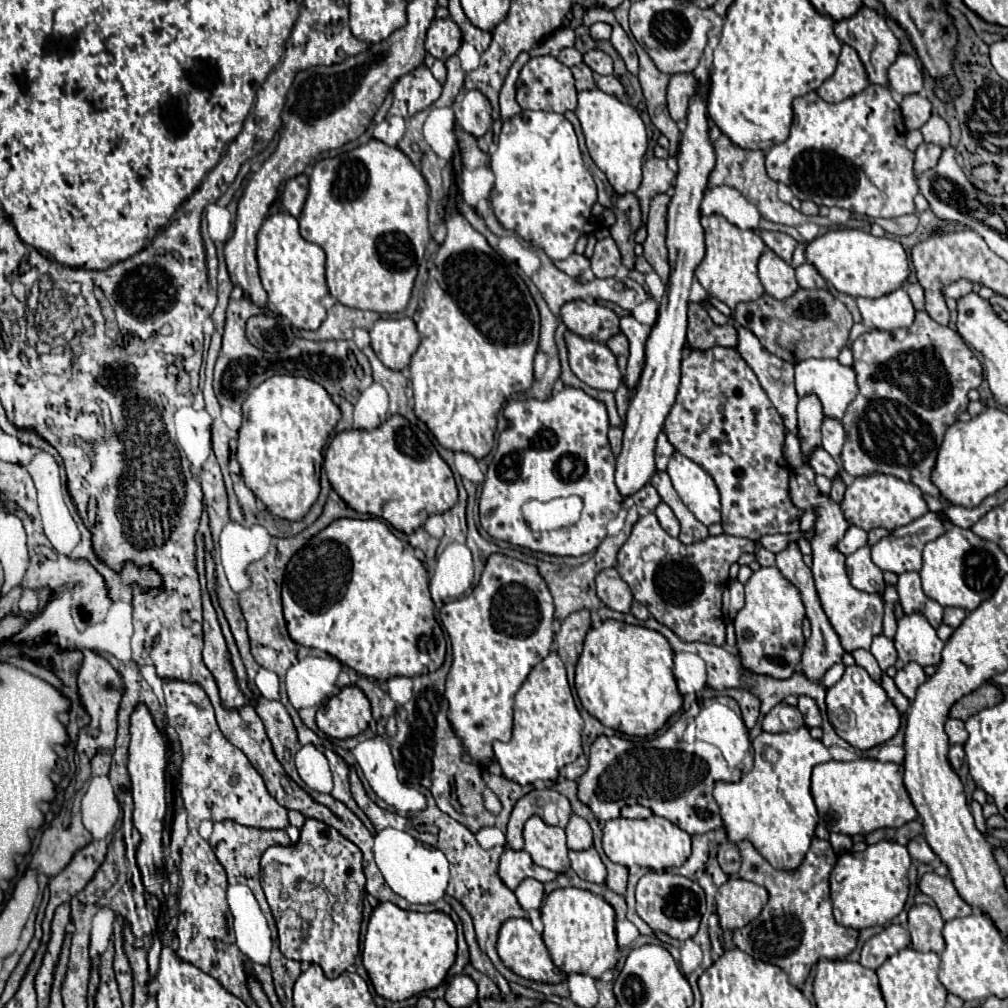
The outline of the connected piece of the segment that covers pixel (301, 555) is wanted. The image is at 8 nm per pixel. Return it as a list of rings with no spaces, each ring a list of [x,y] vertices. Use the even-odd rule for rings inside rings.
[[[338,518],[298,550],[286,568],[282,606],[290,638],[296,644],[328,652],[356,674],[378,682],[392,676],[434,672],[442,666],[446,656],[444,632],[434,620],[426,568],[414,556],[414,548],[406,540],[396,538],[378,518]]]

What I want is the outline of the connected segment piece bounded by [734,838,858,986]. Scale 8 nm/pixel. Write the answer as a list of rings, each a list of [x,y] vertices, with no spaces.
[[[814,838],[804,862],[792,870],[782,872],[772,868],[754,846],[747,840],[738,842],[742,858],[740,878],[760,884],[768,890],[770,898],[760,916],[740,930],[734,930],[734,944],[750,954],[754,960],[762,960],[782,968],[794,986],[802,984],[810,968],[822,960],[842,960],[846,958],[858,942],[858,932],[846,926],[840,926],[832,916],[830,900],[830,870],[834,868],[838,854],[832,850],[828,840]]]

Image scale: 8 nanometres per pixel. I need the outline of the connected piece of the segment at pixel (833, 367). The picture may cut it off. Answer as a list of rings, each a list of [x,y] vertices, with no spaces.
[[[808,358],[808,360],[798,362],[794,366],[794,372],[796,372],[794,386],[796,386],[798,398],[814,394],[822,402],[822,410],[824,410],[826,418],[842,420],[842,416],[846,412],[846,406],[858,394],[858,384],[856,384],[856,372],[854,372],[854,368],[840,364],[836,358]]]

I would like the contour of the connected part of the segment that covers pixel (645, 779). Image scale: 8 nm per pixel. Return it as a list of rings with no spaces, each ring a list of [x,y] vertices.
[[[715,697],[710,699],[698,699],[690,707],[683,711],[680,717],[672,723],[664,734],[660,736],[652,736],[652,738],[618,738],[618,736],[598,736],[594,740],[594,744],[590,746],[590,764],[588,770],[582,774],[582,778],[578,780],[578,798],[592,808],[592,812],[596,814],[596,818],[600,822],[618,818],[620,810],[626,804],[642,804],[646,808],[650,808],[656,816],[668,818],[672,824],[680,826],[682,830],[686,830],[688,834],[704,834],[710,830],[716,830],[722,826],[722,818],[720,818],[720,810],[718,804],[712,796],[714,784],[718,780],[738,780],[740,774],[744,774],[752,770],[754,763],[754,751],[752,741],[748,752],[744,754],[742,762],[736,768],[730,768],[726,764],[726,760],[722,758],[720,750],[714,748],[714,744],[702,742],[694,738],[694,728],[692,728],[692,720],[710,704],[714,702],[722,702],[724,706],[728,706],[730,710],[734,710],[740,718],[742,718],[740,709],[734,700],[728,697]]]

